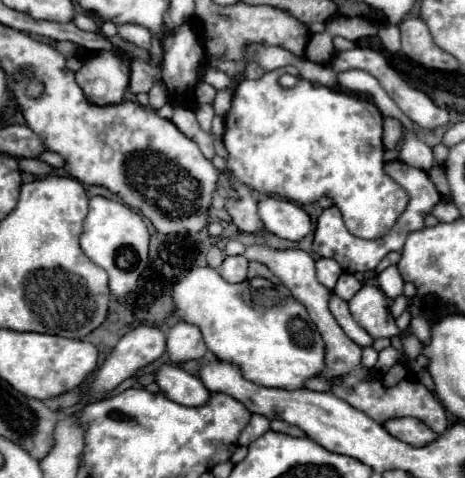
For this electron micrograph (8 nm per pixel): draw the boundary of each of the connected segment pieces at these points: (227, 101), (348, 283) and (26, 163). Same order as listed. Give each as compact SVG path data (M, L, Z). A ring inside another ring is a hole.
M217 92L217 98L213 102L213 108L215 108L215 114L225 116L227 110L231 108L231 94L229 92Z
M341 274L333 292L343 300L351 300L359 288L361 288L361 282L353 274Z
M33 158L33 160L19 160L19 166L21 166L21 170L23 172L31 172L31 174L35 174L35 176L41 176L41 174L51 174L53 172L53 166L49 166L47 162L43 162L43 160L39 160L39 158Z

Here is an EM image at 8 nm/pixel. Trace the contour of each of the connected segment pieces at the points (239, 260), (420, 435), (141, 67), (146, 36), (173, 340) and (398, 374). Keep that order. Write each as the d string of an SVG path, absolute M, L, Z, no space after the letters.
M227 256L219 268L219 274L227 282L243 282L247 280L247 258L245 256Z
M389 418L387 422L383 422L383 428L391 436L413 446L425 446L437 438L437 434L417 418Z
M131 58L131 82L129 82L129 90L133 94L141 94L141 92L149 92L151 86L161 78L161 70L149 66L145 60L139 58Z
M123 24L119 26L119 36L123 36L125 40L137 44L139 48L149 50L151 48L151 32L139 24Z
M177 322L167 332L167 352L171 362L183 362L183 360L199 360L205 356L207 346L203 342L201 330L187 322Z
M395 364L383 378L383 386L395 386L397 382L401 382L407 376L407 368L401 364Z

